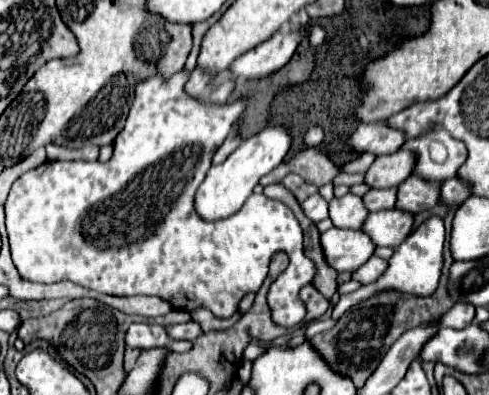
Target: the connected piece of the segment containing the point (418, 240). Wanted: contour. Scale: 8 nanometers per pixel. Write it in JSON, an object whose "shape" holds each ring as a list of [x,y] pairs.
{"shape":[[[431,215],[425,223],[421,223],[393,253],[389,259],[387,271],[379,279],[366,286],[361,286],[355,292],[342,295],[339,302],[333,307],[332,318],[337,320],[345,311],[352,309],[361,301],[368,299],[378,290],[386,288],[399,289],[405,293],[415,293],[415,295],[431,295],[437,289],[441,267],[443,267],[443,243],[445,243],[445,225],[443,217]]]}

